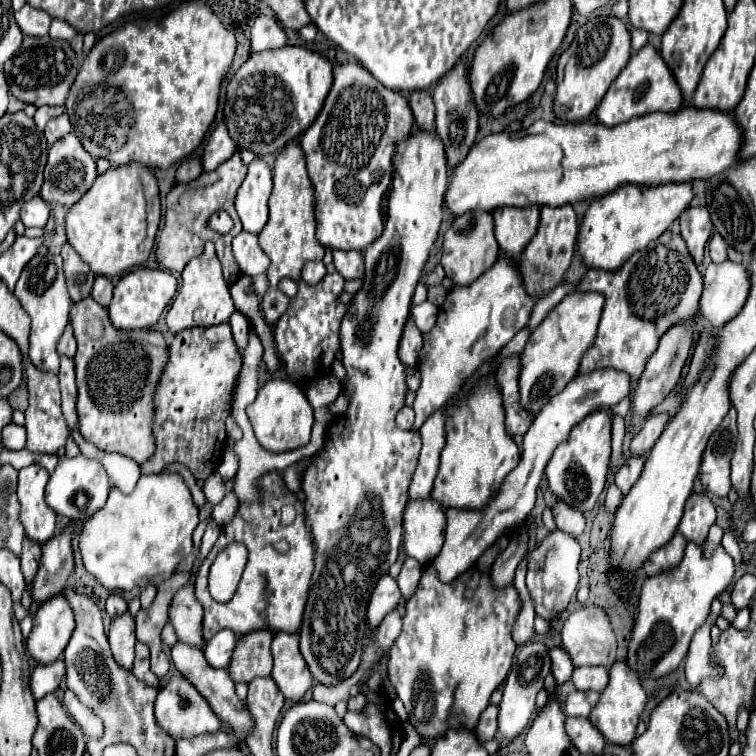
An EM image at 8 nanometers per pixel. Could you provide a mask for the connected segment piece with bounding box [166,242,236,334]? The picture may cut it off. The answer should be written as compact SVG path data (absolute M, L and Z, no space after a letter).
M206 242L204 254L200 258L194 258L182 272L182 288L174 296L168 312L166 312L166 324L172 334L178 334L186 328L210 328L218 324L226 324L228 318L234 312L234 302L230 298L230 286L224 284L222 268L216 258L216 250L213 242Z

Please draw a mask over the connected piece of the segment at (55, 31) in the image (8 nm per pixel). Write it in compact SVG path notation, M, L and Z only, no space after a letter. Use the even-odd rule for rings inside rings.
M54 20L52 22L50 38L62 38L62 40L70 42L74 36L76 36L76 30L68 22L64 22L64 20Z

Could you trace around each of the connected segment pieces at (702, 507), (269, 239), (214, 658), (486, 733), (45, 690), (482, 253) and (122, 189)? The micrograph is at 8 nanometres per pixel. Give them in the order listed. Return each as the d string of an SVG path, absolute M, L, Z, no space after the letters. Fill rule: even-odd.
M692 494L684 508L684 518L678 526L678 532L694 544L704 544L708 528L716 520L716 508L706 494Z
M296 142L288 144L274 162L274 188L268 200L268 208L270 208L270 220L264 226L264 230L260 232L260 248L264 250L264 254L268 254L270 258L270 268L268 268L268 282L270 288L264 294L260 308L264 312L264 318L274 324L276 318L280 318L280 314L284 314L290 298L286 298L280 290L278 290L278 282L282 278L290 278L290 280L298 280L300 278L300 270L304 266L304 262L308 260L322 260L324 258L324 248L320 246L318 238L316 238L316 218L314 218L314 188L312 182L306 174L306 158L304 152L300 150L300 146Z
M220 630L212 640L206 642L204 656L208 658L208 664L212 664L214 668L226 668L230 664L236 642L238 636L232 630Z
M490 704L490 706L482 712L482 716L480 716L478 726L476 726L474 732L476 732L478 740L484 744L486 740L492 740L492 738L496 736L496 730L498 730L498 706Z
M56 660L52 664L38 664L30 676L30 686L32 686L34 698L38 700L50 692L56 692L62 678L64 678L64 662L62 660Z
M490 212L466 214L464 218L458 218L450 226L450 232L444 236L442 266L446 276L458 286L472 284L480 274L484 274L496 262L496 258L498 258L498 242L494 238L494 222Z
M140 164L116 166L100 174L88 194L76 202L66 214L68 242L90 264L90 270L100 276L122 276L136 266L142 266L154 246L154 236L160 224L160 196L154 174Z

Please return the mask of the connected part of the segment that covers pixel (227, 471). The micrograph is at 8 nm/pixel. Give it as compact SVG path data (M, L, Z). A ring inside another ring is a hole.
M228 442L228 450L224 452L224 456L222 456L222 460L220 460L220 464L218 464L218 474L222 476L222 480L230 480L230 478L234 478L234 474L236 474L236 470L238 470L238 460L236 460L236 456L232 454L232 444L234 442Z

